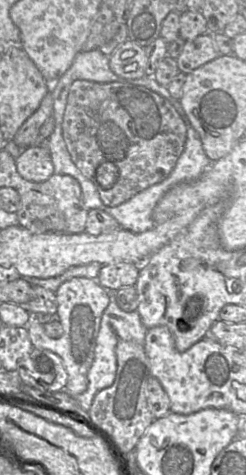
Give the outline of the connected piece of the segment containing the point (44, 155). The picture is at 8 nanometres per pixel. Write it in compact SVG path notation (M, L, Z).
M29 146L16 158L18 173L26 180L41 182L54 173L54 165L49 151L40 146Z

